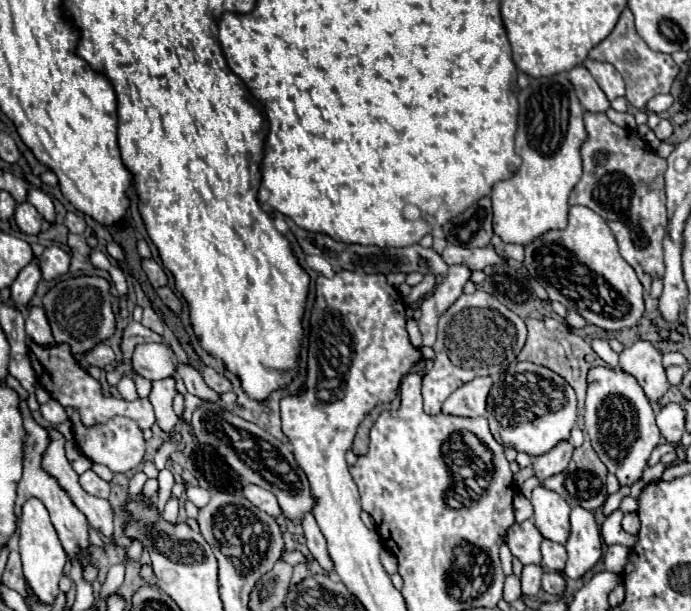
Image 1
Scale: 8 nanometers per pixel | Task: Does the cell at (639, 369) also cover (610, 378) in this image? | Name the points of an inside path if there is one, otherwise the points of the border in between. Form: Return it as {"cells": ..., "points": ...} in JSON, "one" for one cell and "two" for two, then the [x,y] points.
{"cells":"two","points":[[619,367],[622,371],[625,371],[625,374],[630,374],[636,379],[648,401],[655,406]]}

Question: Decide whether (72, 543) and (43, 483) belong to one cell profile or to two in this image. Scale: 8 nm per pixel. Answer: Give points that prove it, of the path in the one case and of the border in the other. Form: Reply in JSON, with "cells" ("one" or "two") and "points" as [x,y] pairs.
{"cells":"one","points":[[59,523],[52,486]]}

